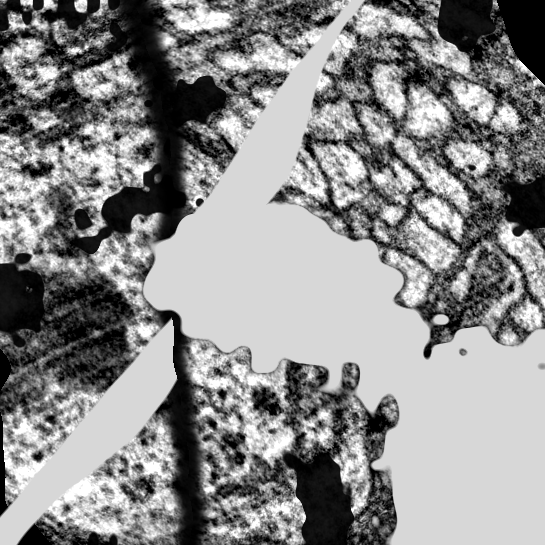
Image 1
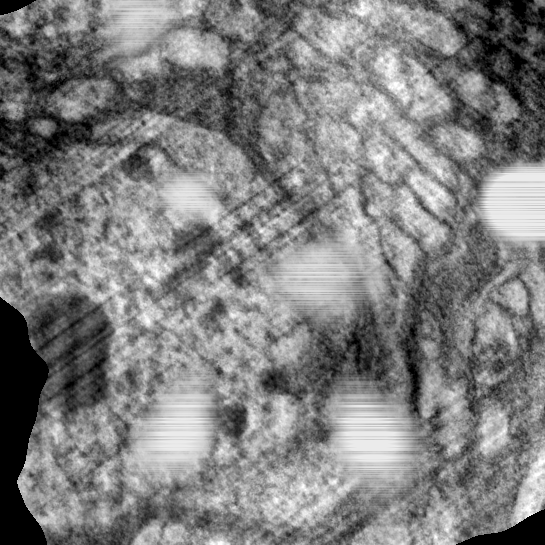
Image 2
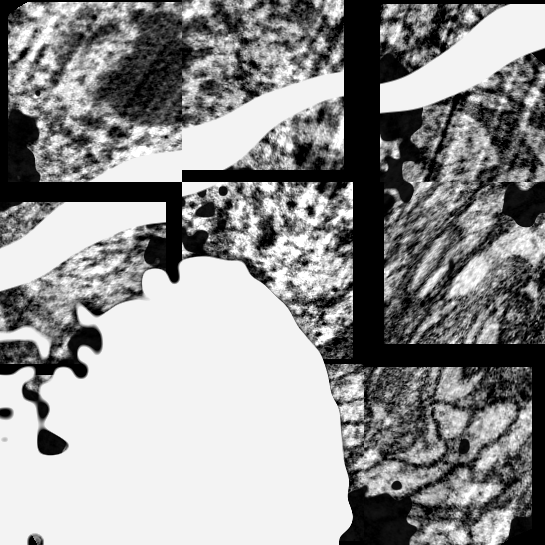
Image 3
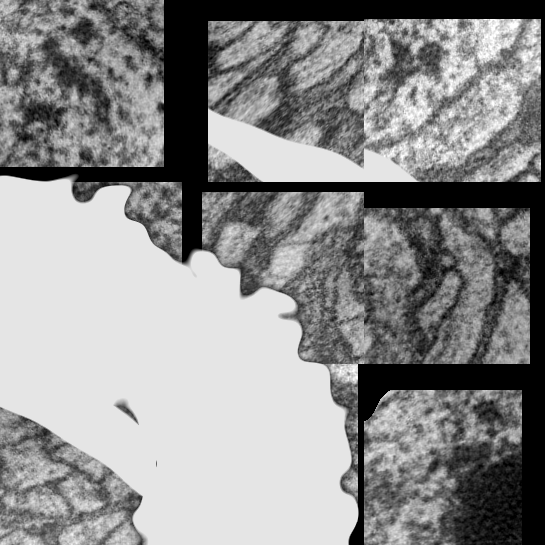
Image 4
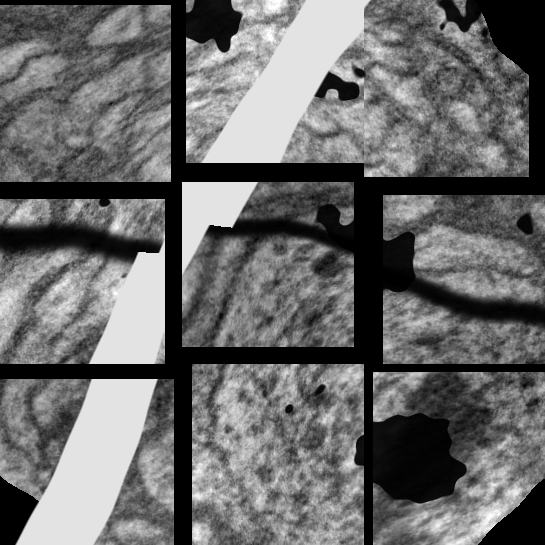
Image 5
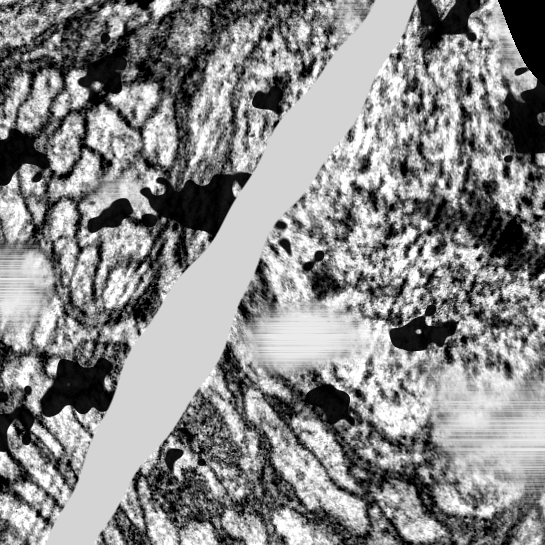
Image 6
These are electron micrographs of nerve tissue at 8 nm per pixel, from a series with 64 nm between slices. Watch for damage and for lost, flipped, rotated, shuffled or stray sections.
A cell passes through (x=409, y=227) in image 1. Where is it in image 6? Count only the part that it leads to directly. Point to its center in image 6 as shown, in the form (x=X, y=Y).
(x=121, y=239)

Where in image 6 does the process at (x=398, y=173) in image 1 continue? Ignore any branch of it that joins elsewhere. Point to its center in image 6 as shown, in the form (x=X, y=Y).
(x=96, y=209)

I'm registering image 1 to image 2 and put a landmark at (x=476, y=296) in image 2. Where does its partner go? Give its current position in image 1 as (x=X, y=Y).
(x=486, y=311)

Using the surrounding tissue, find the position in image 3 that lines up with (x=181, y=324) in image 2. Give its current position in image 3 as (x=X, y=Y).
(x=246, y=207)

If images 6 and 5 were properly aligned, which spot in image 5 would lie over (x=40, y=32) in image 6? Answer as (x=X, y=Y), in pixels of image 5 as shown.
(x=459, y=46)

